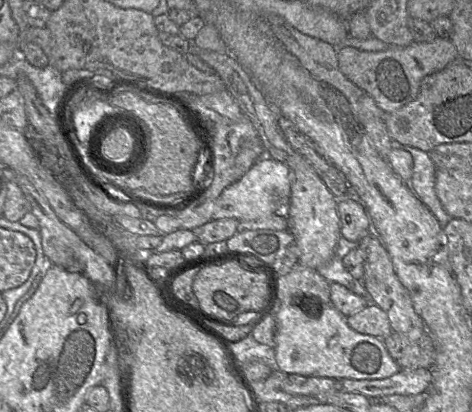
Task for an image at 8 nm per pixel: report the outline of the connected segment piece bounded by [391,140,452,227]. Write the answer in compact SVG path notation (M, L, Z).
M392 140L392 149L408 151L413 158L413 174L406 182L416 197L430 210L442 227L445 227L452 217L444 210L435 192L435 172L429 152L410 147Z

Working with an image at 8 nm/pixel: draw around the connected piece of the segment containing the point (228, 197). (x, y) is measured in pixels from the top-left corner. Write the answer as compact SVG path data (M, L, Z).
M264 155L240 179L225 188L215 199L212 220L234 218L238 221L249 221L270 214L282 214L287 218L290 195L290 169L285 163Z

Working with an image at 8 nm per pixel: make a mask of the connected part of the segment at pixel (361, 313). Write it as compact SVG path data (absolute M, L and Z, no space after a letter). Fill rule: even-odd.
M369 303L363 309L351 314L346 321L356 332L379 339L392 332L387 314L374 303Z

